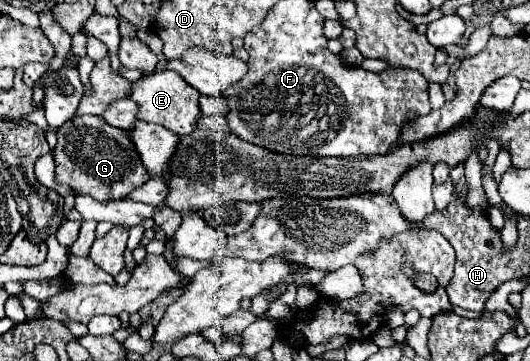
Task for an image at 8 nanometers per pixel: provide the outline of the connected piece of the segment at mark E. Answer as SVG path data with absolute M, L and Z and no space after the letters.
M158 70L146 78L132 82L132 90L128 98L138 104L138 114L136 114L138 120L160 124L178 136L190 134L194 130L194 124L200 118L198 90L190 88L190 84L186 84L176 72L170 72L170 70Z

